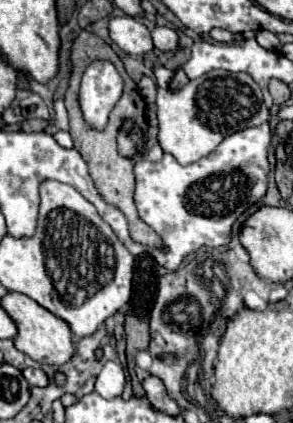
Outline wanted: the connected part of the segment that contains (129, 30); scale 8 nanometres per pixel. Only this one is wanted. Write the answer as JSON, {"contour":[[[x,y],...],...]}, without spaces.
{"contour":[[[113,17],[109,23],[111,39],[129,55],[145,55],[153,51],[151,31],[135,17]]]}

